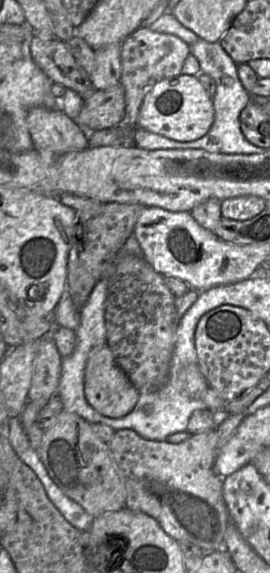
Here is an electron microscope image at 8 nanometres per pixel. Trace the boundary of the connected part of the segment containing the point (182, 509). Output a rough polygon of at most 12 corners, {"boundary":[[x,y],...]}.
{"boundary":[[215,429],[106,444],[125,507],[177,542],[224,549]]}

